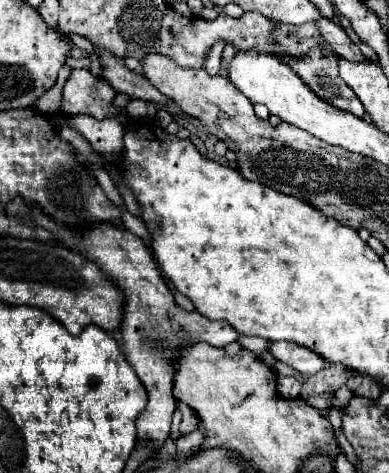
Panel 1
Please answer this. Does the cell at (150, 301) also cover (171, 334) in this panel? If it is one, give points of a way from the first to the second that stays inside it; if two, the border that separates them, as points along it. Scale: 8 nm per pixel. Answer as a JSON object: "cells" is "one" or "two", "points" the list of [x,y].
{"cells":"one","points":[[162,307],[170,333]]}

